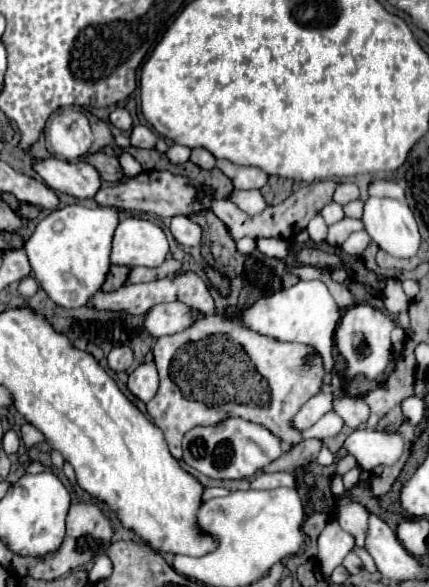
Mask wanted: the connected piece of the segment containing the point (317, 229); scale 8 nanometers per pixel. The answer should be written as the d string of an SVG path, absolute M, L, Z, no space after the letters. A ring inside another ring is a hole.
M316 215L316 217L314 217L310 223L308 223L306 231L308 231L308 235L310 235L310 239L312 239L312 241L320 243L320 241L324 241L324 239L326 239L326 231L328 231L328 225L324 223L324 219L322 219L320 215Z

